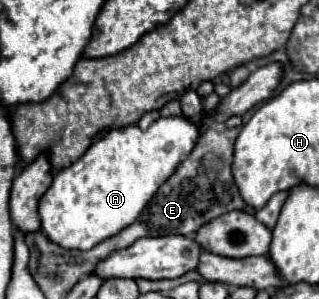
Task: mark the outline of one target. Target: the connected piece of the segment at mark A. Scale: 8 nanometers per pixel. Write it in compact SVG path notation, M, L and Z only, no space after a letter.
M275 62L251 72L241 86L233 88L225 98L221 98L213 114L201 110L201 124L195 124L187 116L161 116L145 130L141 130L137 124L109 130L103 138L93 142L77 162L55 174L51 188L39 202L41 230L51 242L75 250L91 250L105 238L119 234L137 220L163 180L173 176L175 168L179 166L179 158L193 152L199 136L213 122L241 116L255 104L267 100L281 80L281 70L281 64Z

